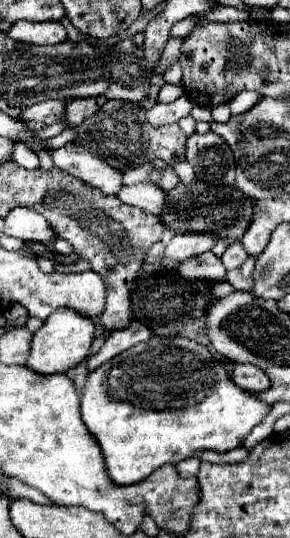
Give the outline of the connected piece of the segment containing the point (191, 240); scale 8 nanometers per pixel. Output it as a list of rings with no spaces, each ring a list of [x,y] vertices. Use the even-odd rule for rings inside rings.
[[[175,234],[173,240],[165,246],[163,256],[171,262],[185,262],[197,254],[203,254],[207,250],[211,250],[215,246],[217,238],[203,234],[203,236],[195,236],[195,234]]]

